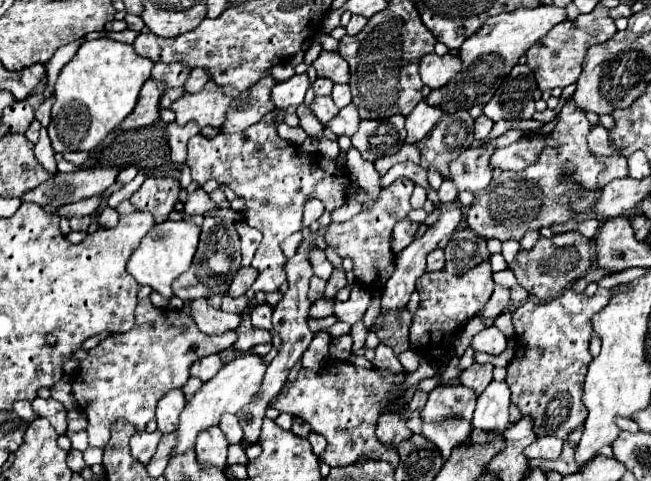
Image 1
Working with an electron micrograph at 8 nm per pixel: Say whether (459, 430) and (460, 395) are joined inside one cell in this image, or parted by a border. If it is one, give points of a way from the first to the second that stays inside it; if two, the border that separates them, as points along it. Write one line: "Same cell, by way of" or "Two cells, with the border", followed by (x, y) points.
Two cells, with the border (420, 410), (421, 418), (427, 422), (439, 423), (444, 422), (449, 418), (470, 419)

